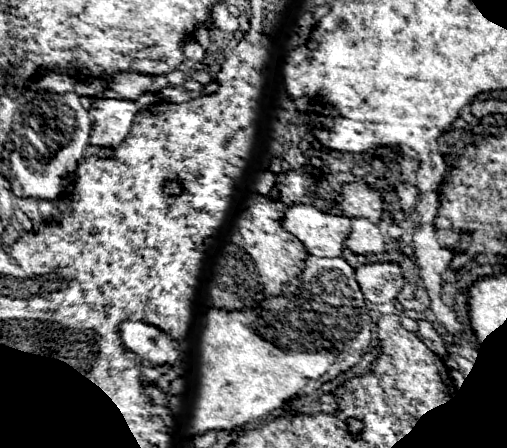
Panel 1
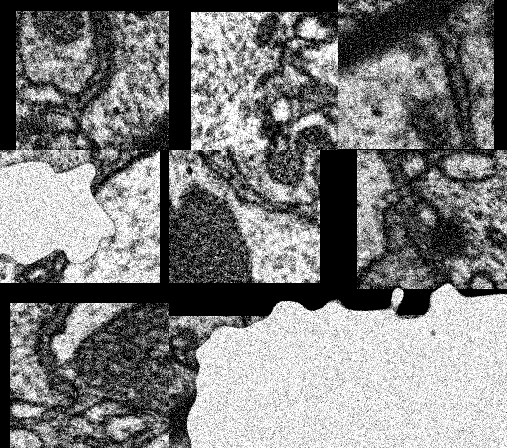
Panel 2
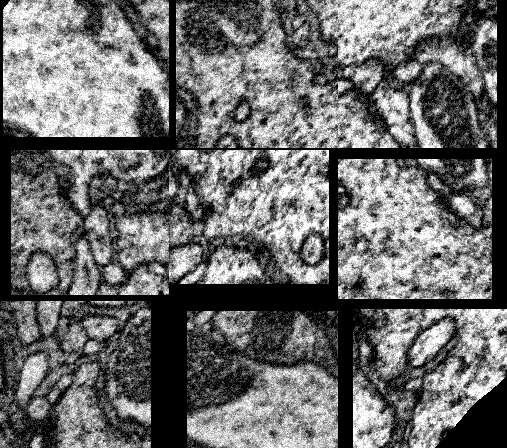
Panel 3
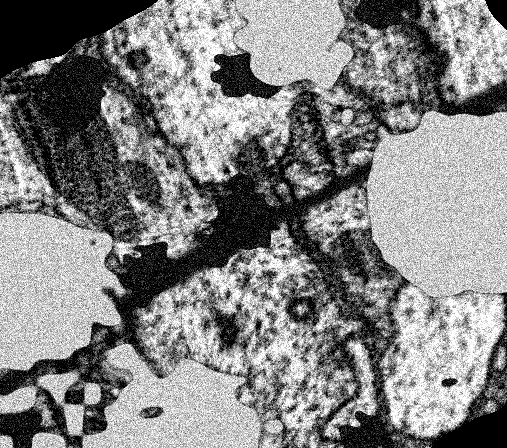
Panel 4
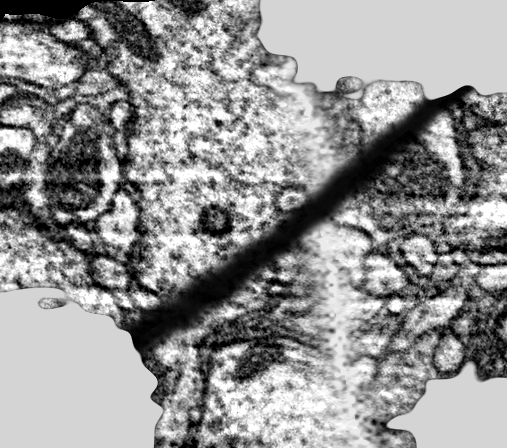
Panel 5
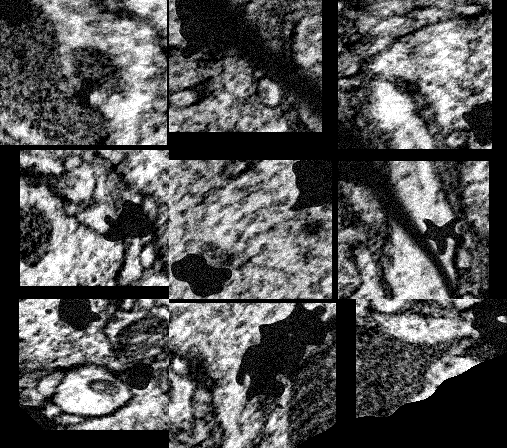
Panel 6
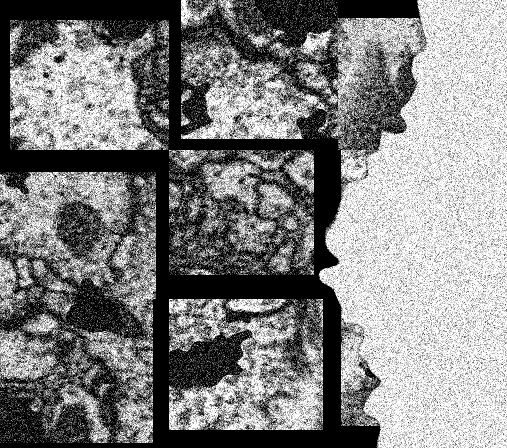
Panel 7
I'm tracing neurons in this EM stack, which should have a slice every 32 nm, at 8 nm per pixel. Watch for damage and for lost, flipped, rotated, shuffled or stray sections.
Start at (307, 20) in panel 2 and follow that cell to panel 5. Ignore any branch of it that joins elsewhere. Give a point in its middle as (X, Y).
(70, 31)

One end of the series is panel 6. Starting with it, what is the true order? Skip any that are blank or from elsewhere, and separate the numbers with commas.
6, 4, 1, 7, 5, 3, 2

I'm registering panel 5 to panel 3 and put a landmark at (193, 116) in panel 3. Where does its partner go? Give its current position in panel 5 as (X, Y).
(215, 339)

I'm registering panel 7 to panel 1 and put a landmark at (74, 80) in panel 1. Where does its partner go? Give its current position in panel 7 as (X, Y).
(267, 51)

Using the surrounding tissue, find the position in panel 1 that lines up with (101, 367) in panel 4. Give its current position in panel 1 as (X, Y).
(96, 103)

